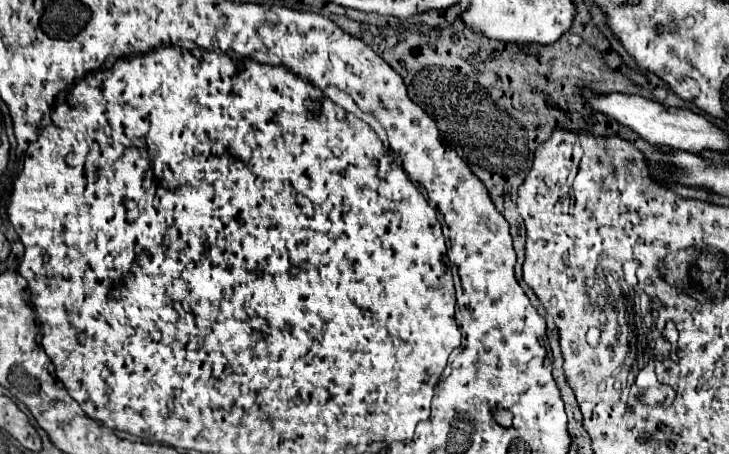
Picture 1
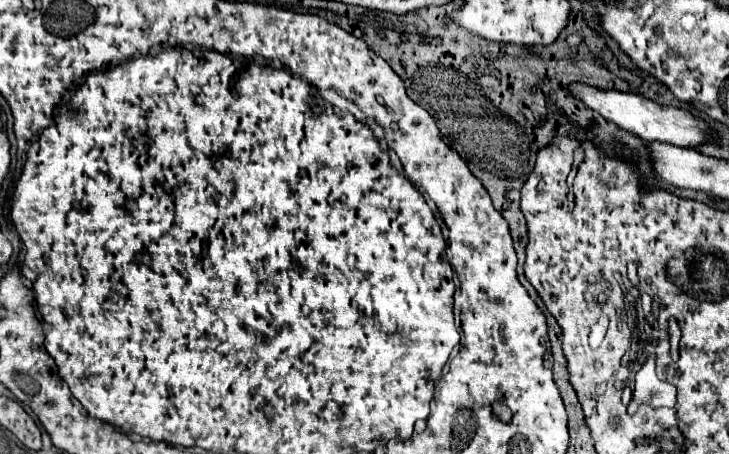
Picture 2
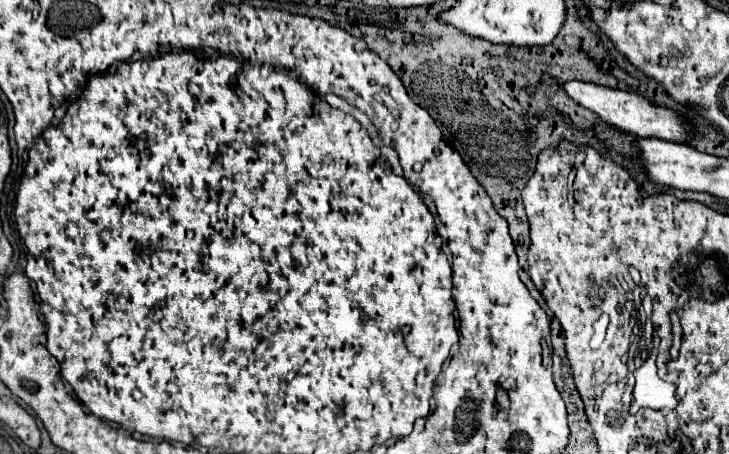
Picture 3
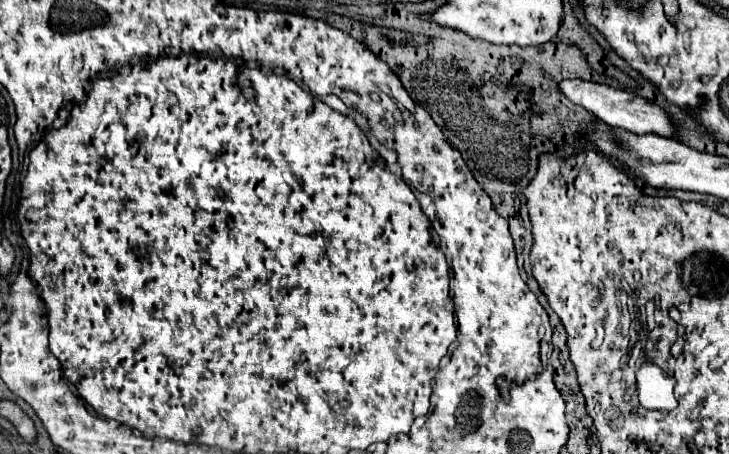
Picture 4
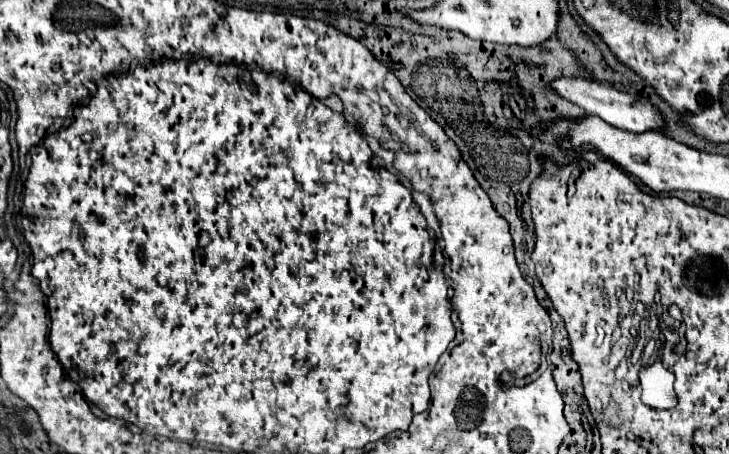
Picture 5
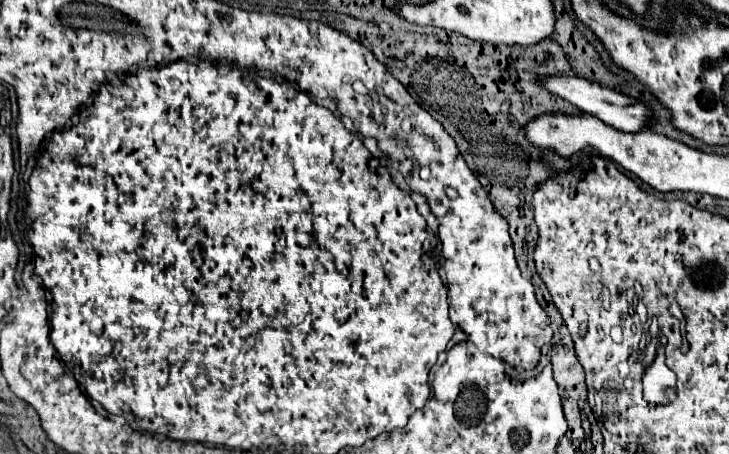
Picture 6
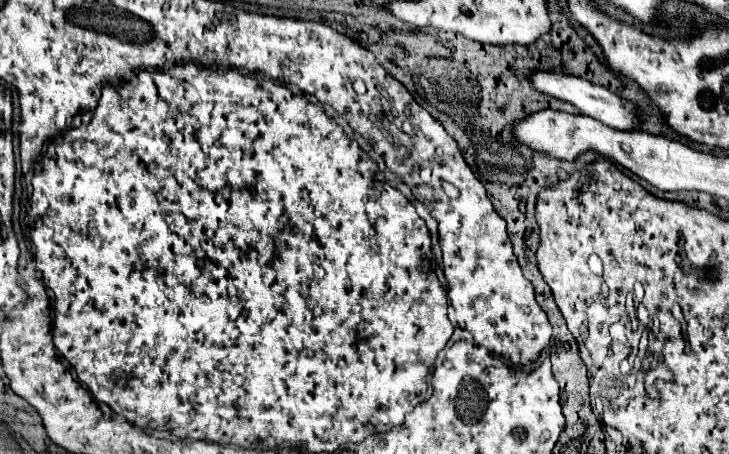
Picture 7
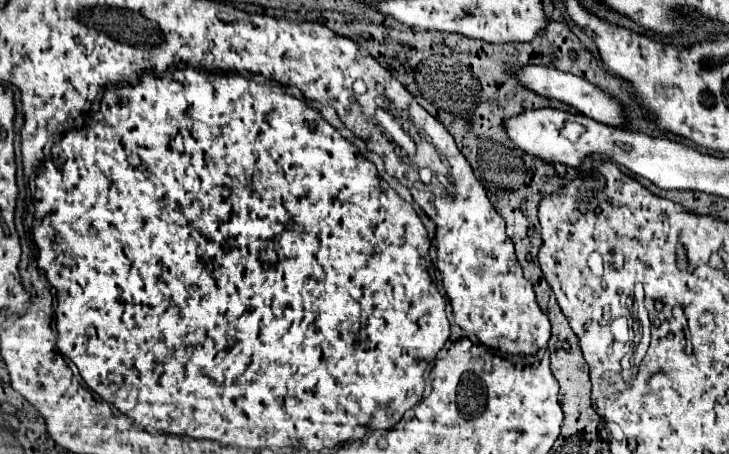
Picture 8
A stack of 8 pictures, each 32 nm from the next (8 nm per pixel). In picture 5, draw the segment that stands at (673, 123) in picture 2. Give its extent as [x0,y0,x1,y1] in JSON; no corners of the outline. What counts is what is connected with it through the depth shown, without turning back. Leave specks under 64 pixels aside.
[550,78,664,132]

